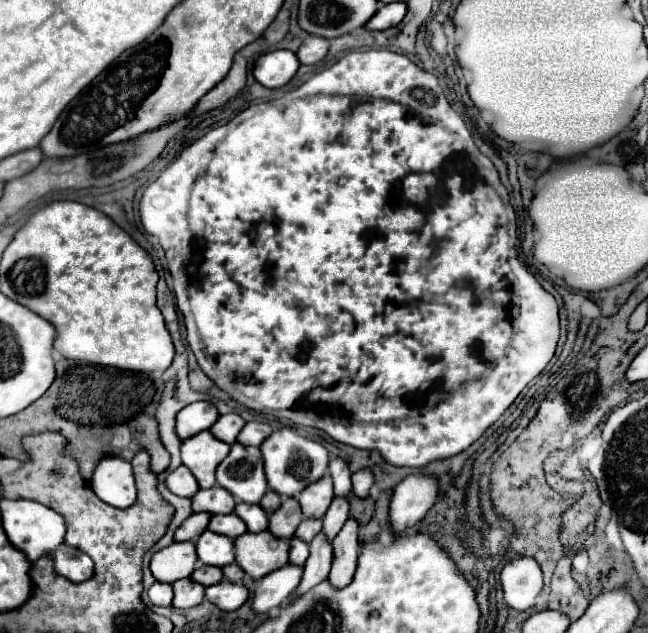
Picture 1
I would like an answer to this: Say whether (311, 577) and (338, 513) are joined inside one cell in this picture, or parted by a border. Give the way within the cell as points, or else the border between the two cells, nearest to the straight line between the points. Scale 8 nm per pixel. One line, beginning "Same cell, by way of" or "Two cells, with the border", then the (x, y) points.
Two cells, with the border (322, 531), (324, 531), (325, 533), (325, 538), (328, 538), (331, 541)

